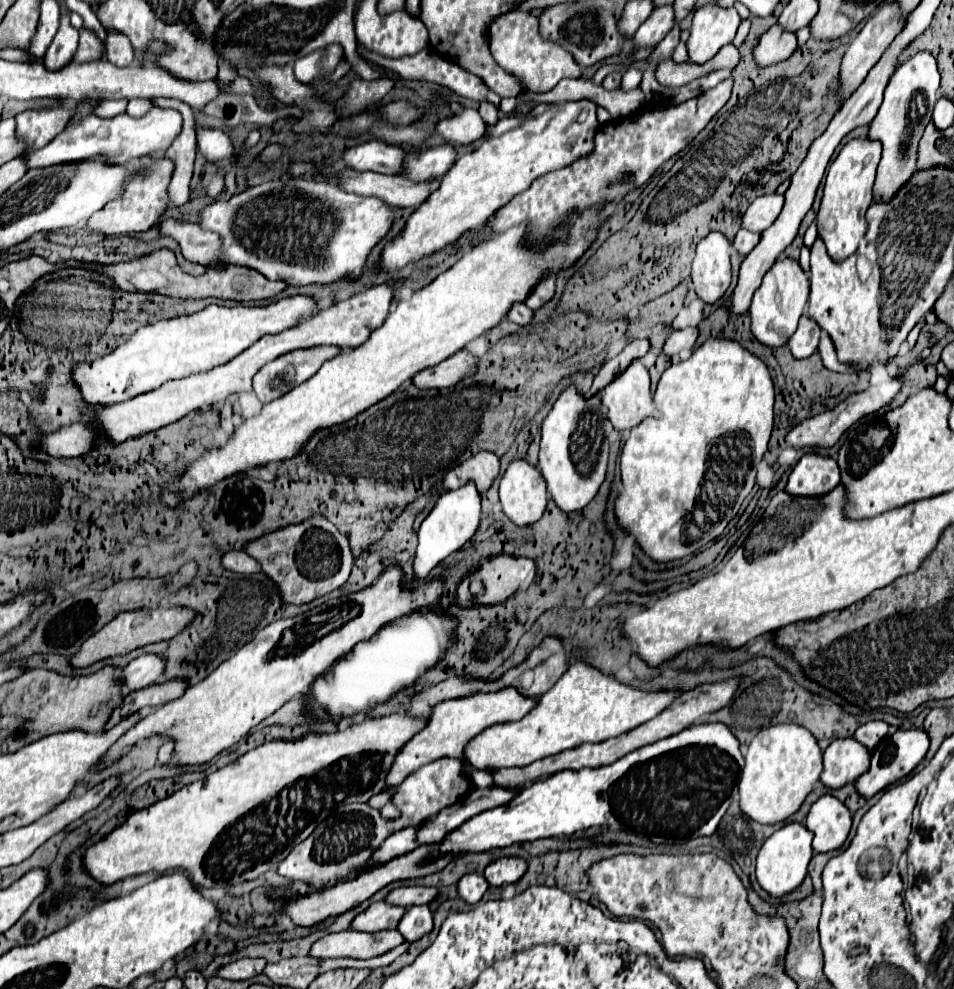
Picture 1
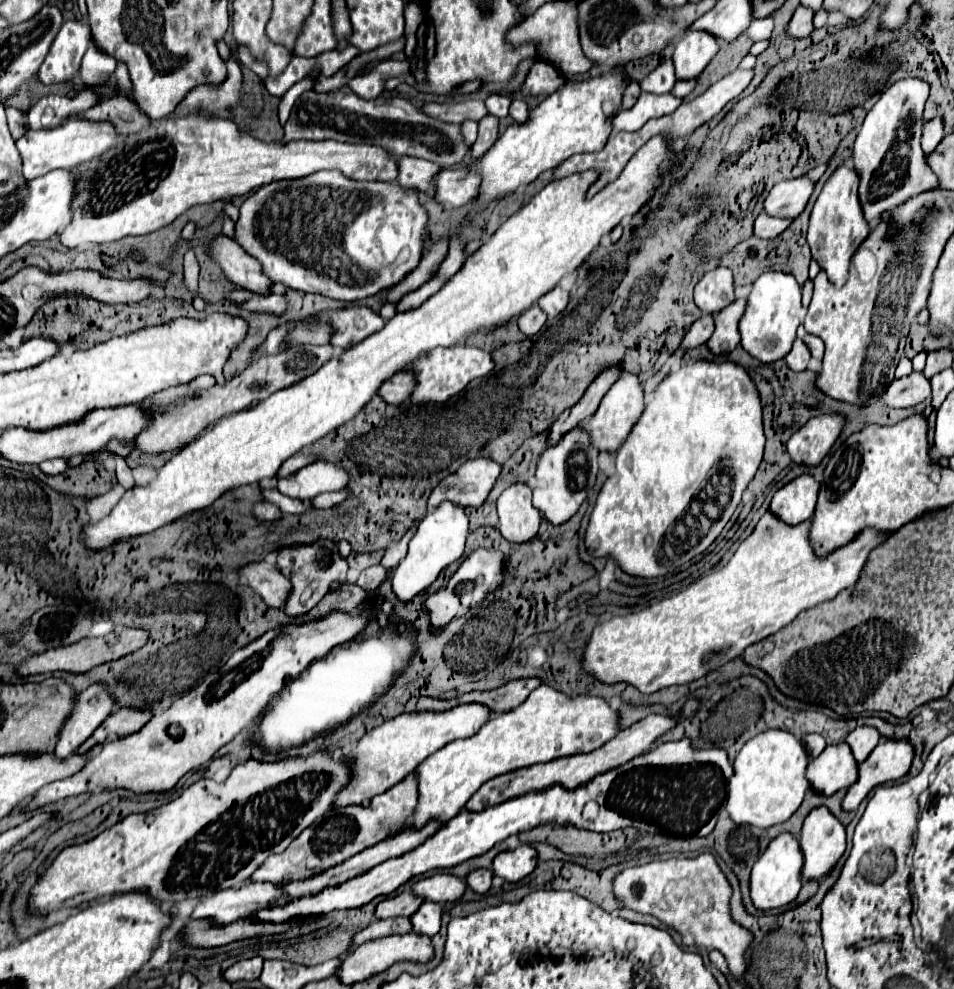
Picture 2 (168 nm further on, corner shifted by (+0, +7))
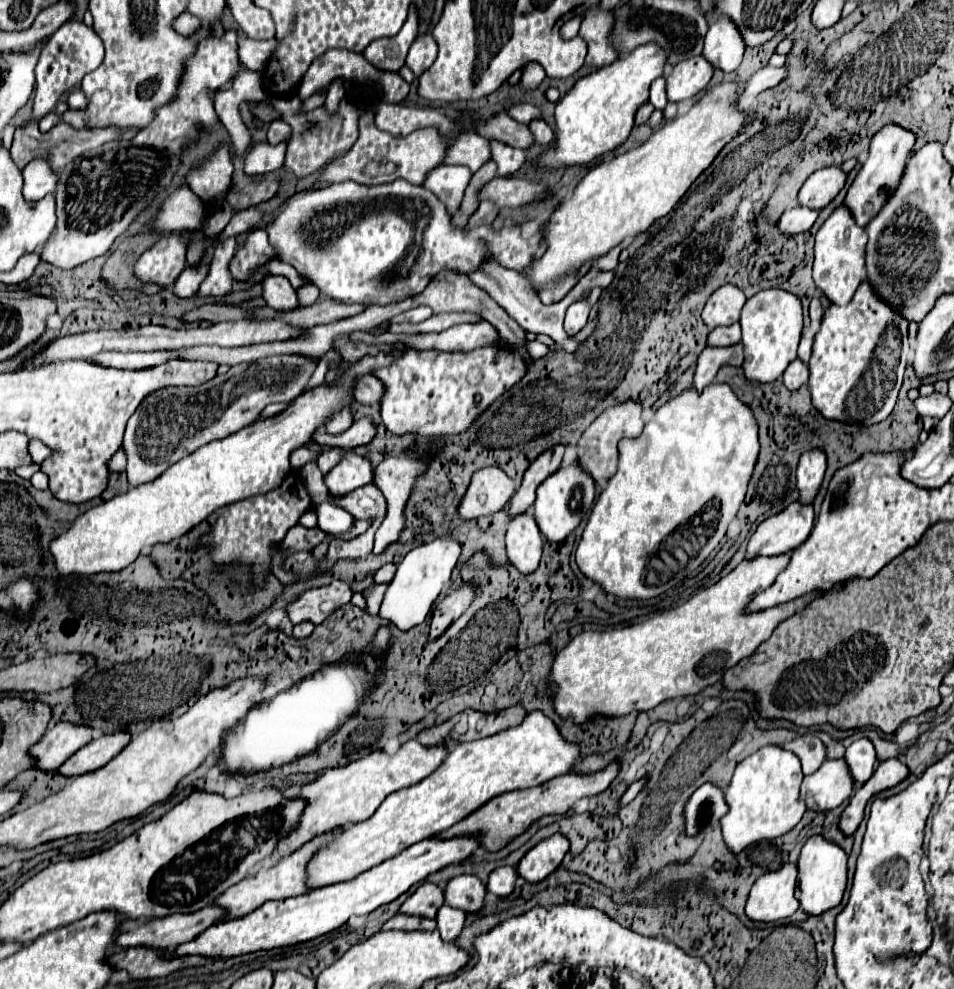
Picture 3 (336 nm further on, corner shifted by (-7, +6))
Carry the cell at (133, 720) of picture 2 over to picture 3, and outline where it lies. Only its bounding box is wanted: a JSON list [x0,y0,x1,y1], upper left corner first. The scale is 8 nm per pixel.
[59,730,131,776]

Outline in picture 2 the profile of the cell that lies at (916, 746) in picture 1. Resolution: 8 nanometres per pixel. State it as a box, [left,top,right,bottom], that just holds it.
[842,739,912,811]

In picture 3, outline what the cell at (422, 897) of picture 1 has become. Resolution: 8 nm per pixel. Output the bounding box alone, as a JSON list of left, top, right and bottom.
[443,874,485,912]

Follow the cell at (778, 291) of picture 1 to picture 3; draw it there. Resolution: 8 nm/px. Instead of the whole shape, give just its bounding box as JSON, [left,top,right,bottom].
[739,288,803,382]

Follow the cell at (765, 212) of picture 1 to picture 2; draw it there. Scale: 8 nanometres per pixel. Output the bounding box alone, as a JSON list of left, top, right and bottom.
[764,177,814,219]

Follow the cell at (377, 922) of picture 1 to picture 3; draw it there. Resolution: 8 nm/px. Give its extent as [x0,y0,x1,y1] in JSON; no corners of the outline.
[399,884,443,918]

